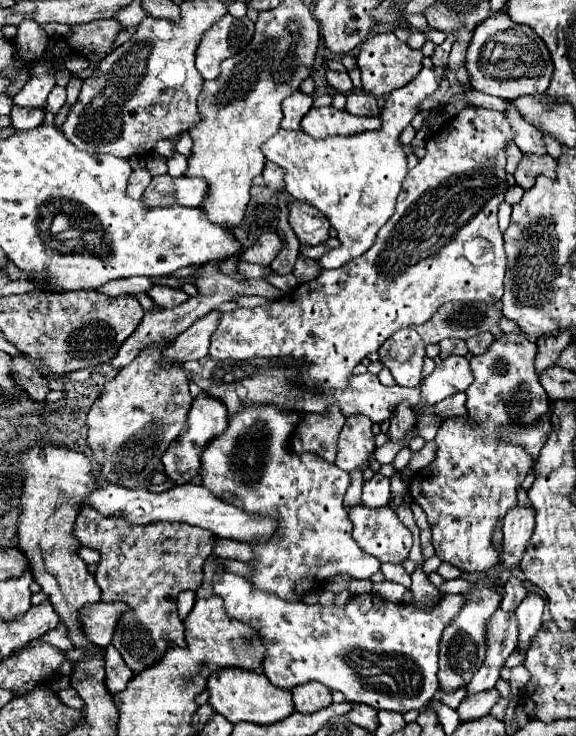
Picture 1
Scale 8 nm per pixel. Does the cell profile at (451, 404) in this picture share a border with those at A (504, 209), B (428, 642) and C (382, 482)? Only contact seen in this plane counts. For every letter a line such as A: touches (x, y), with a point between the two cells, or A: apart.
A: apart
B: apart
C: apart

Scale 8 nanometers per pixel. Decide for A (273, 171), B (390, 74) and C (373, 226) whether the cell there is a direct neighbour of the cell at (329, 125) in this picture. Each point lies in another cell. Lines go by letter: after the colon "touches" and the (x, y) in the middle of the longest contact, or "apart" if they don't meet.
A: apart
B: apart
C: touches (343, 135)

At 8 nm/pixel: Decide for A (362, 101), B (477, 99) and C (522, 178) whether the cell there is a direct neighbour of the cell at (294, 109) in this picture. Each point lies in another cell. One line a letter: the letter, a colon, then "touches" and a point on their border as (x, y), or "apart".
A: apart
B: apart
C: apart

